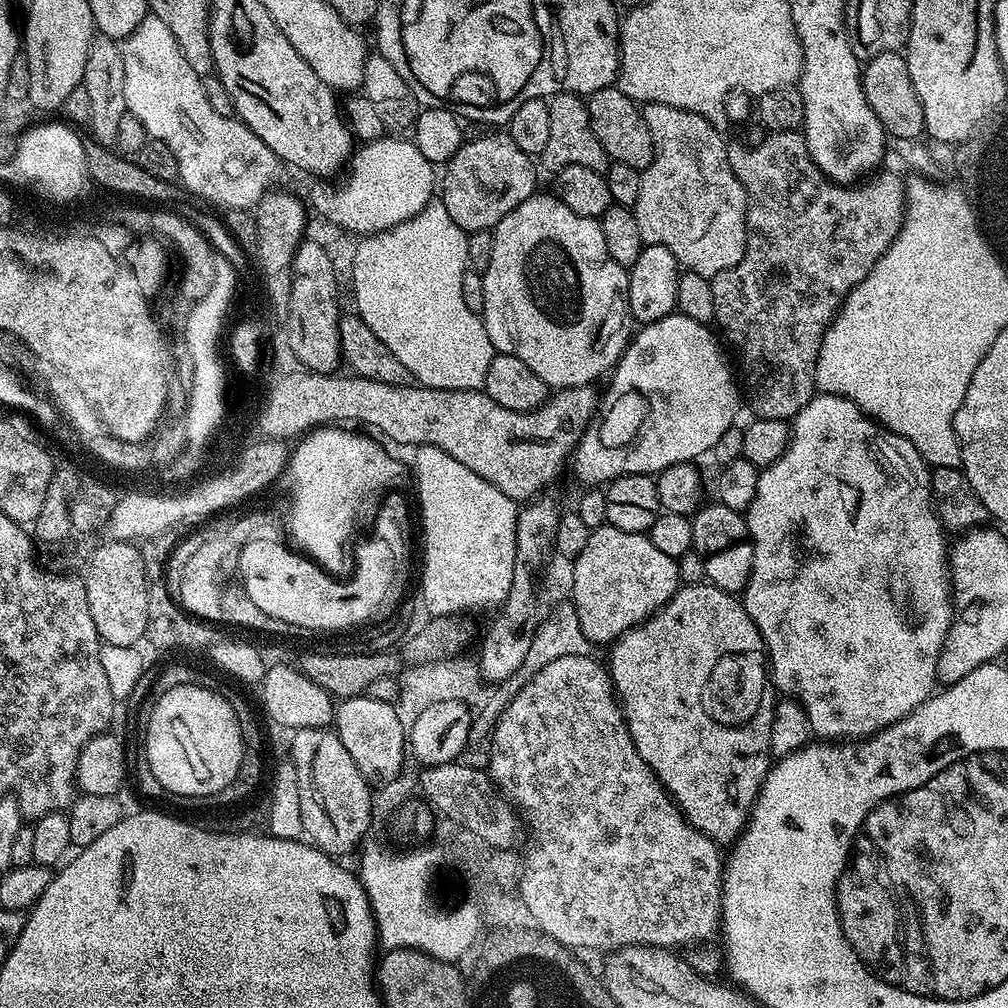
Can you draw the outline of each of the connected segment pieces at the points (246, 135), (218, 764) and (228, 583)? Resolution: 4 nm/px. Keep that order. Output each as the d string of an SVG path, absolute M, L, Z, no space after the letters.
M148 14L144 21L131 33L122 44L124 65L126 66L126 106L128 112L142 126L146 126L151 139L162 142L174 154L178 162L178 180L189 193L201 196L212 204L221 204L221 209L255 209L257 202L268 192L277 187L276 184L284 176L286 165L279 160L239 118L229 118L218 114L214 106L206 99L204 81L194 74L194 69L186 58L182 58L182 50L178 42L174 42L174 34L170 34L170 26L162 22L162 18Z
M200 685L175 686L158 696L148 735L148 762L168 794L215 798L238 774L244 756L234 706L220 690Z
M225 522L220 526L221 528L198 527L176 544L168 557L166 581L173 599L188 616L226 626L226 614L222 606L224 590L236 590L241 586L238 579L240 552L247 540L245 527L232 526Z

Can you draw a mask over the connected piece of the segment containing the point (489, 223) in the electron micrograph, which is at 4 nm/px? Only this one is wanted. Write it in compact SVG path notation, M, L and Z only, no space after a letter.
M493 134L461 144L458 154L454 154L454 158L448 161L442 172L442 188L444 184L442 202L446 206L446 214L450 214L456 225L467 233L495 229L496 224L502 222L506 214L510 214L510 210L526 202L537 191L536 172L532 169L532 164L534 164L533 157L518 150L518 146L514 146L514 142L506 134L500 136Z

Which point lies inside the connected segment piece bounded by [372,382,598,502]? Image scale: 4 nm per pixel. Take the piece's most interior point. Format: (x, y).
(520, 452)

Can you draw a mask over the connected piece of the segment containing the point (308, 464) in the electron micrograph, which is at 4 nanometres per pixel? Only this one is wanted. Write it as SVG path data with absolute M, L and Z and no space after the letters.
M324 426L319 429L313 429L309 431L297 444L296 448L293 447L291 454L289 455L289 465L287 471L294 475L294 486L296 486L296 492L294 492L294 512L293 512L293 521L294 521L294 530L298 534L298 538L304 542L307 546L306 554L317 564L319 564L324 570L333 575L341 575L342 571L345 570L346 564L344 562L344 554L346 552L346 544L349 543L353 537L350 535L350 530L356 522L356 516L362 516L364 514L370 514L372 510L378 510L380 507L380 501L384 498L380 494L382 488L388 486L388 464L395 464L398 458L392 452L386 452L376 441L356 434L354 430L347 430L344 428L339 428L336 426Z

